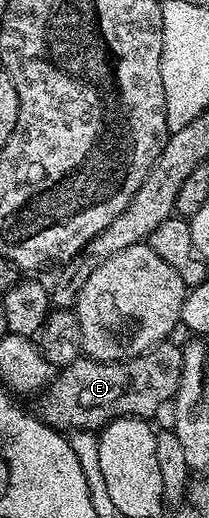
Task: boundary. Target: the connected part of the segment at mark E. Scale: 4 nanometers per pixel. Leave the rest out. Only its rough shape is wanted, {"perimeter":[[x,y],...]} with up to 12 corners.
{"perimeter":[[182,349],[123,362],[80,356],[43,387],[60,432],[154,419],[174,399]]}

